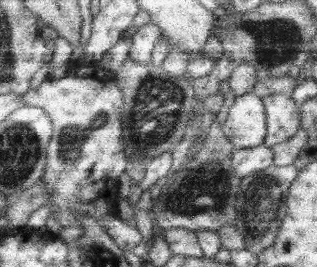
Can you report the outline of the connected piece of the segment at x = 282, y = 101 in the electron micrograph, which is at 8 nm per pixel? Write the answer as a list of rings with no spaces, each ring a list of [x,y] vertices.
[[[289,93],[263,97],[263,111],[265,111],[265,123],[267,123],[263,145],[267,145],[269,149],[277,143],[287,141],[301,129],[299,107],[291,101]]]

